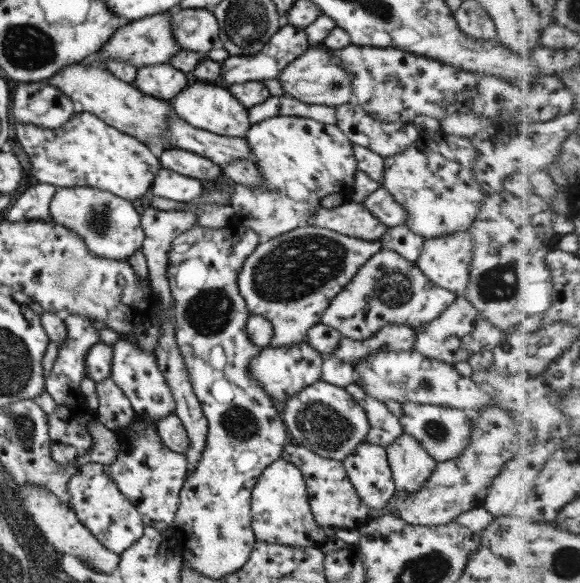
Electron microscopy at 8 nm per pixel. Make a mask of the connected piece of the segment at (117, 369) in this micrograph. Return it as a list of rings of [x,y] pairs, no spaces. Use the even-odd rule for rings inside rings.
[[[120,339],[112,345],[112,350],[114,353],[110,379],[131,402],[133,411],[156,422],[168,417],[169,414],[175,414],[176,403],[164,375],[158,368],[156,354],[146,352],[138,348],[138,345]]]

